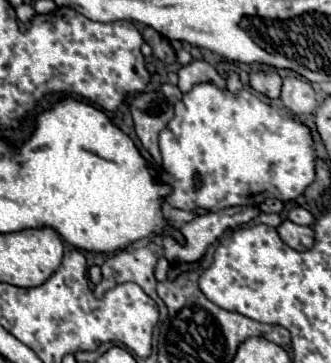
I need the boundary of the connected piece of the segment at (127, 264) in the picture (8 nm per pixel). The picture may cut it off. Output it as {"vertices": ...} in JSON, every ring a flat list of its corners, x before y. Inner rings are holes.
{"vertices":[[155,236,157,240,149,240,145,242,143,246,135,246,135,248,127,248,127,250,121,250,113,256,109,256,105,260,105,264,101,266,101,282,95,286,95,296,101,298,107,290,115,288,117,284,125,284,125,282,135,282,139,284,147,296,151,296,155,302,160,313,160,318,168,317,168,310,163,300,157,296,155,292,155,286,157,286,157,280,155,280,155,274,153,274,153,268,163,252,163,246,161,246,161,238]]}

